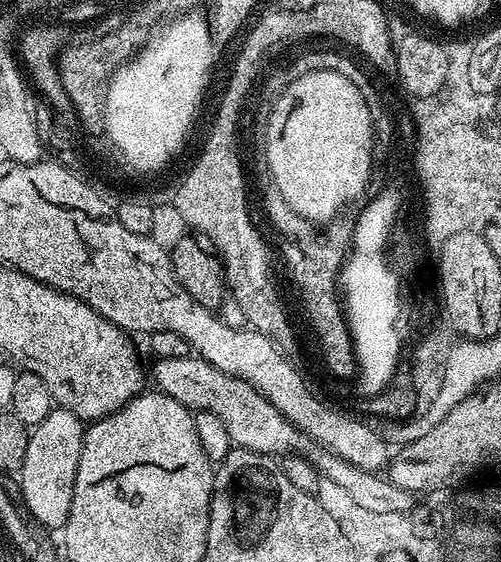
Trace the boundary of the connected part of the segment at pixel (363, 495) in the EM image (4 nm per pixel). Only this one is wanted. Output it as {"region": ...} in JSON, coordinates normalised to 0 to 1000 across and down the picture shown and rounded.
{"region":[[[385,628],[373,635],[313,639],[307,648],[305,660],[301,653],[301,674],[313,680],[307,681],[311,694],[357,714],[357,721],[381,733],[429,735],[429,742],[445,749],[471,794],[547,813],[613,811],[635,840],[651,854],[681,865],[709,897],[743,913],[800,918],[808,911],[812,884],[796,863],[782,859],[766,843],[717,835],[697,820],[685,820],[685,813],[631,794],[617,776],[573,749],[573,742],[565,742],[565,735],[557,735],[557,728],[549,728],[549,721],[541,721],[541,714],[533,714],[533,706],[525,706],[525,699],[511,696],[493,678],[429,657],[429,649]]]}

